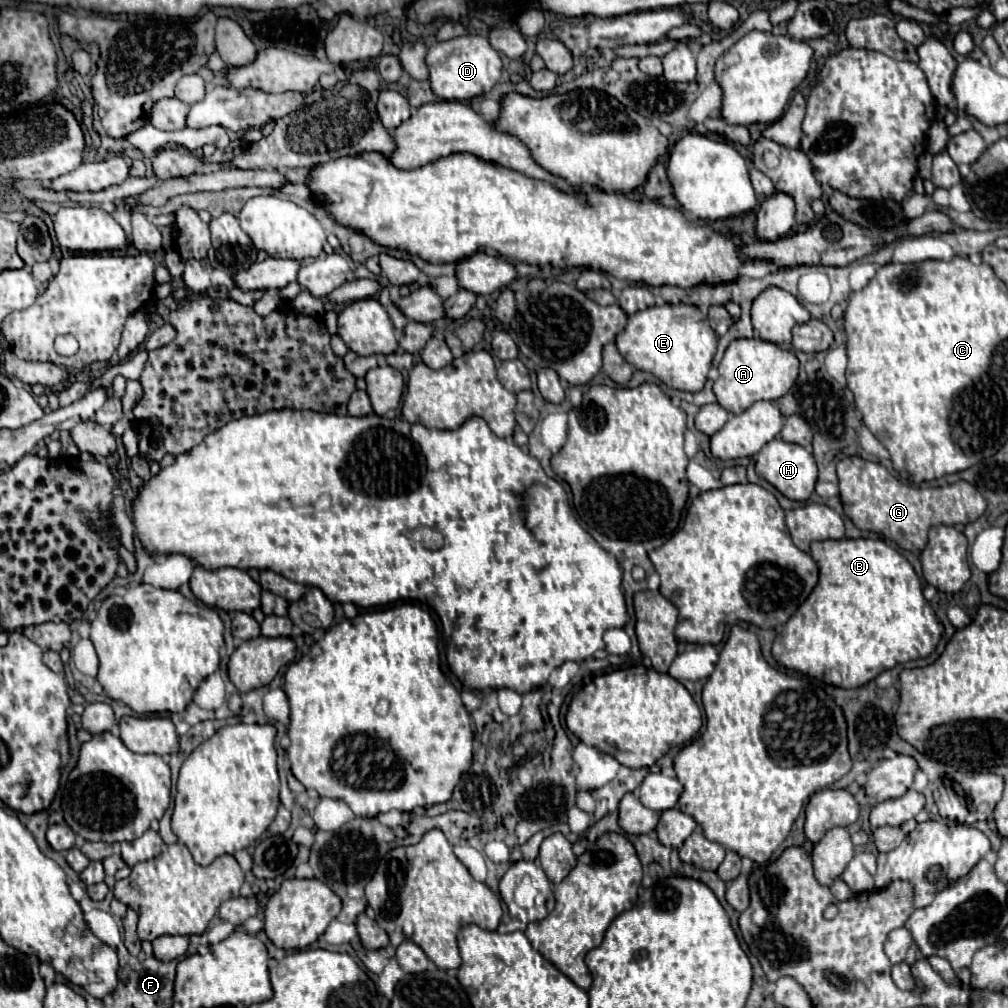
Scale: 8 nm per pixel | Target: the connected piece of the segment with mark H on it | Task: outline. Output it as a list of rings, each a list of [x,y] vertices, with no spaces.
[[[782,438],[770,440],[770,442],[758,452],[758,456],[756,456],[756,472],[758,472],[758,476],[762,476],[766,482],[770,482],[778,492],[782,492],[786,498],[798,500],[798,502],[804,502],[804,500],[810,498],[810,494],[814,492],[816,476],[818,476],[818,468],[816,468],[814,456],[812,456],[810,452],[806,452],[802,446],[784,442]]]

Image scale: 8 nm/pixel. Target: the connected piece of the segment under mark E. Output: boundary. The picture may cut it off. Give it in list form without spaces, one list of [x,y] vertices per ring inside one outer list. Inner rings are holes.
[[[690,304],[652,306],[628,316],[624,332],[616,336],[618,352],[636,370],[644,370],[662,380],[668,388],[698,392],[706,382],[706,374],[716,352],[718,336],[712,332],[708,318]]]

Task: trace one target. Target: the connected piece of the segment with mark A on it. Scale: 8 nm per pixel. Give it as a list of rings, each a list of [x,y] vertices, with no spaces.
[[[760,338],[734,340],[724,352],[718,372],[720,376],[714,382],[718,404],[730,414],[740,414],[758,400],[778,400],[784,396],[798,376],[798,358],[778,344],[764,342]]]

